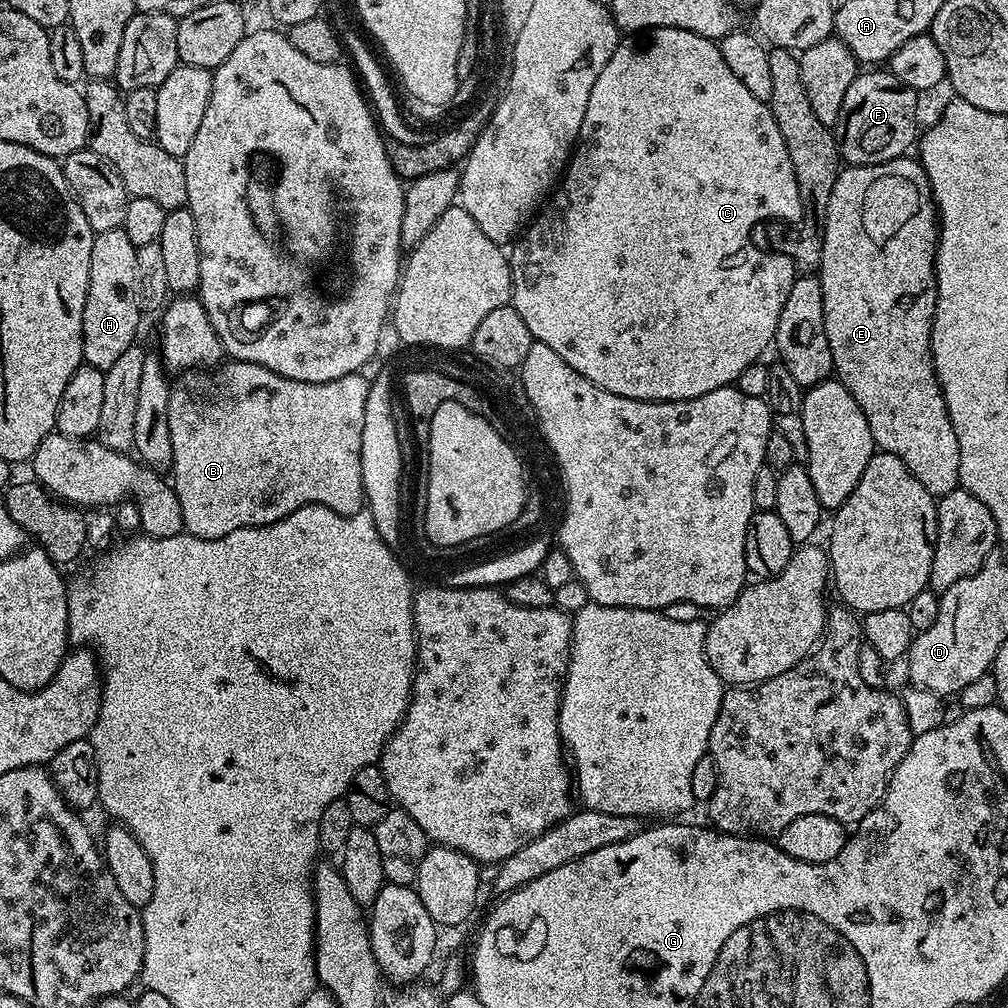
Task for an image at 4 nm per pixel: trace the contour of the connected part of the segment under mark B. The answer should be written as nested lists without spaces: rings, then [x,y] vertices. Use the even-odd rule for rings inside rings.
[[[229,359],[215,370],[185,372],[179,380],[180,385],[177,383],[170,394],[170,442],[172,443],[170,483],[175,488],[178,502],[182,506],[184,532],[187,535],[214,542],[223,536],[232,535],[232,532],[239,528],[263,528],[279,520],[286,520],[289,514],[301,511],[307,504],[321,504],[326,506],[329,512],[337,512],[346,518],[355,517],[359,513],[356,511],[359,508],[361,511],[365,507],[360,447],[362,446],[362,422],[366,418],[369,381],[364,380],[359,372],[346,374],[334,382],[315,384],[282,378],[274,374],[274,370],[266,370],[266,366],[261,364]]]

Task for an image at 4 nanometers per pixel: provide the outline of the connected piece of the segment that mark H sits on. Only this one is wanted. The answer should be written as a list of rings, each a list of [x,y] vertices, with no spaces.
[[[123,228],[95,233],[90,250],[90,286],[86,294],[86,306],[82,310],[82,334],[84,335],[84,363],[95,368],[108,369],[125,350],[137,343],[136,331],[140,328],[142,313],[136,297],[138,258],[136,247],[126,238]]]

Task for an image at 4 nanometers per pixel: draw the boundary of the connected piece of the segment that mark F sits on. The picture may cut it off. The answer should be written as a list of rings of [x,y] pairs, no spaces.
[[[864,70],[850,82],[850,90],[846,90],[846,98],[842,98],[840,120],[836,123],[834,135],[838,141],[843,163],[848,166],[858,164],[881,164],[887,160],[898,160],[905,155],[908,147],[918,140],[916,132],[916,99],[917,93],[907,88],[897,76],[888,70]]]

